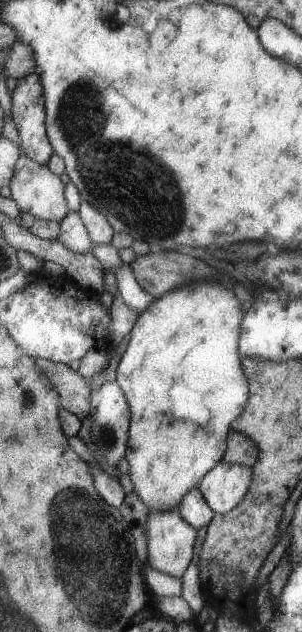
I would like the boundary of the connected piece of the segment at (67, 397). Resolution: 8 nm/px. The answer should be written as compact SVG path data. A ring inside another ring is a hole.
M36 359L36 364L61 397L61 408L75 414L81 421L88 418L92 390L86 384L87 380L64 363Z

